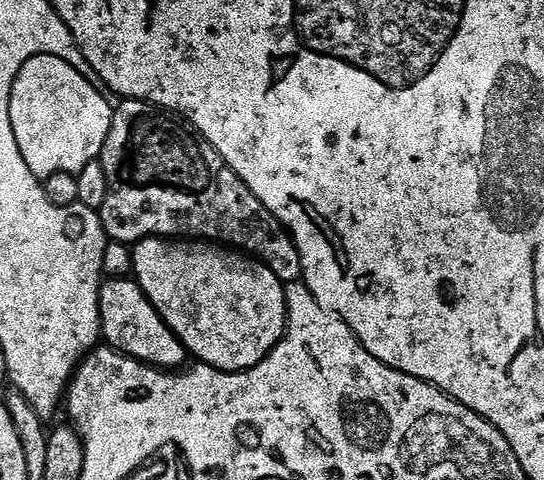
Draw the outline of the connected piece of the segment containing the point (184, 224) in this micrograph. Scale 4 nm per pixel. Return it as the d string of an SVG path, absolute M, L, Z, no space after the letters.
M123 99L118 103L120 105L114 106L113 123L101 154L105 179L109 179L109 195L105 195L105 203L97 210L110 240L129 246L147 237L210 241L255 258L269 267L281 282L302 278L301 255L291 234L196 129L192 129L186 120L168 115L146 101Z

